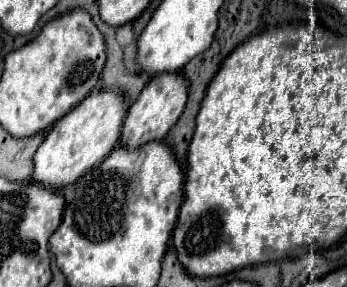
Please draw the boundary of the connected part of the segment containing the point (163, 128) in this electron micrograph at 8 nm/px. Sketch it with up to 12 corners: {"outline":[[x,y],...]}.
{"outline":[[162,72],[122,126],[128,148],[162,140],[184,112],[188,80]]}

